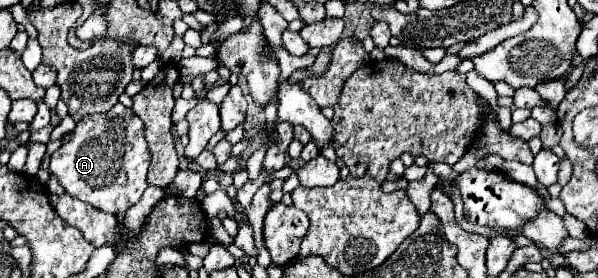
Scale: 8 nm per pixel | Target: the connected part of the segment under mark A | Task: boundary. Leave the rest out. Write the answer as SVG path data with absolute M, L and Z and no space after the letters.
M116 104L104 114L84 116L68 142L64 142L54 154L54 174L62 188L82 200L100 208L102 212L126 214L134 206L142 192L148 188L146 172L150 166L150 150L144 138L144 122L132 108Z

